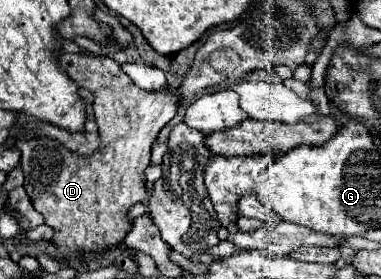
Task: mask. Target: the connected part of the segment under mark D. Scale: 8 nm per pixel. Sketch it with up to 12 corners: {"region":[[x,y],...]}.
{"region":[[109,57],[59,67],[95,95],[101,145],[21,141],[25,191],[61,247],[123,241],[177,93]]}

